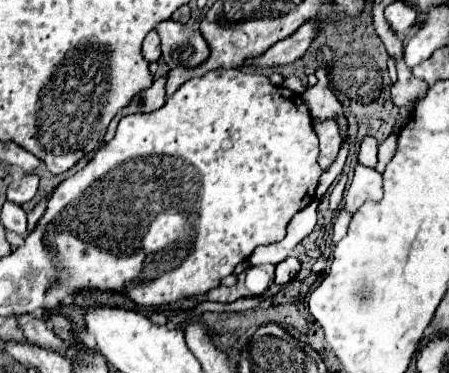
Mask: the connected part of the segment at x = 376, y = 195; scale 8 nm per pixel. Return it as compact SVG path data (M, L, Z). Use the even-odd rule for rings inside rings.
M355 166L353 182L345 190L345 212L351 216L369 200L379 202L383 198L383 176L375 168Z

